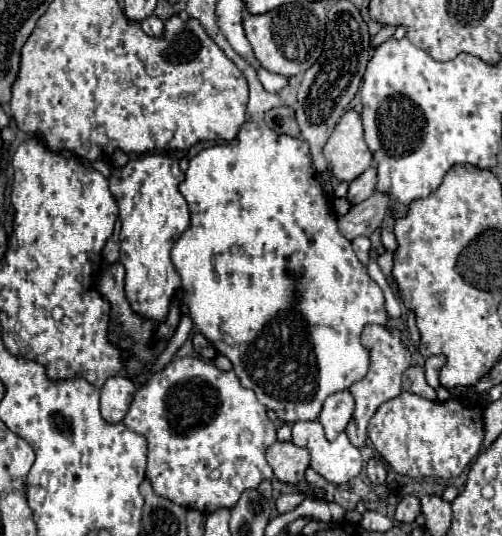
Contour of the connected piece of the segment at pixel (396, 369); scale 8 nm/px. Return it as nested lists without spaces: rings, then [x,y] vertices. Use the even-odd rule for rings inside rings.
[[[367,325],[361,334],[361,343],[371,351],[371,365],[369,365],[369,373],[361,381],[357,381],[349,387],[349,391],[355,397],[355,413],[345,429],[351,443],[359,449],[367,445],[369,419],[377,413],[377,409],[385,401],[401,395],[401,377],[403,377],[405,369],[409,367],[409,359],[411,359],[411,353],[407,351],[407,347],[401,345],[401,335],[397,331],[389,331],[379,325]]]

